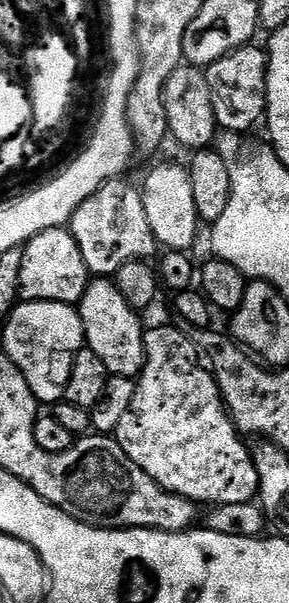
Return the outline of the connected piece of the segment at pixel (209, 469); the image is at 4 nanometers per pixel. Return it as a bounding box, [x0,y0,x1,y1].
[116,328,258,506]

